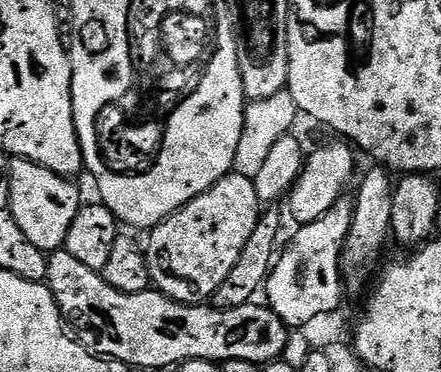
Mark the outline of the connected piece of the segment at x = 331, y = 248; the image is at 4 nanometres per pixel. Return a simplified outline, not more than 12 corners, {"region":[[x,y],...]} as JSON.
{"region":[[353,198],[299,226],[275,258],[266,304],[308,325],[346,294],[340,257]]}

